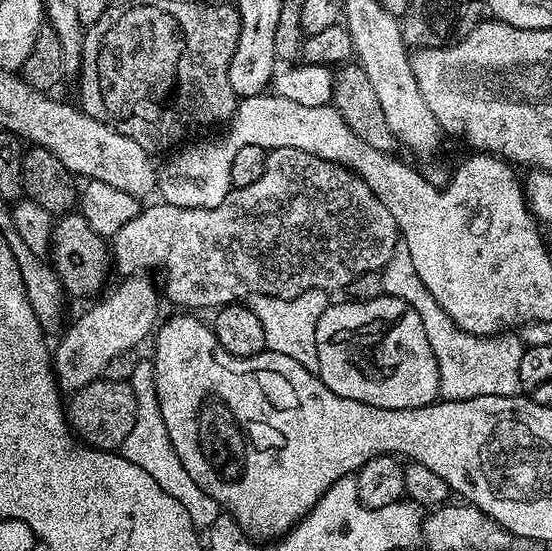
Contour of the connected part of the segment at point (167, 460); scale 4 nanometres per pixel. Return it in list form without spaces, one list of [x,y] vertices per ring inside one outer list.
[[[153,392],[147,393],[147,398],[145,395],[144,420],[140,420],[132,428],[128,440],[124,440],[124,444],[120,447],[120,453],[122,457],[132,460],[132,464],[144,468],[144,472],[148,472],[148,476],[152,476],[152,480],[156,480],[156,484],[160,484],[160,488],[164,488],[164,492],[168,492],[168,496],[172,496],[180,504],[184,504],[188,516],[192,516],[192,524],[199,532],[209,531],[210,526],[216,524],[220,513],[218,502],[212,500],[212,496],[208,496],[204,492],[204,488],[200,488],[196,484],[196,480],[192,480],[192,476],[188,476],[188,468],[184,468],[184,464],[180,464],[180,456],[176,456],[176,452],[172,448],[172,440],[168,440],[168,432],[164,428],[160,416],[158,398]]]

